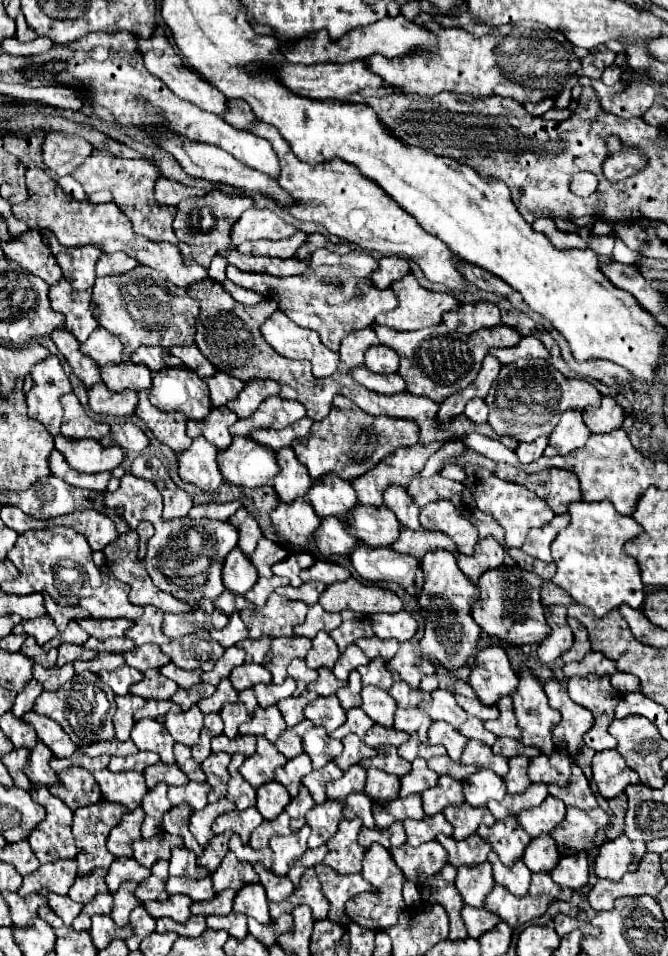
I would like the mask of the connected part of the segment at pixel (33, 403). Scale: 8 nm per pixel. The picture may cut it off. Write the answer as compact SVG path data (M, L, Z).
M51 355L39 361L31 369L31 377L35 381L35 387L25 393L29 417L43 423L51 435L57 435L63 419L63 407L59 399L61 395L71 393L71 383L63 373L59 357Z

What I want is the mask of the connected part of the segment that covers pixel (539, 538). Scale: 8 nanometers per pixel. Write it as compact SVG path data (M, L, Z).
M565 513L565 515L555 515L551 523L543 525L543 527L539 527L539 529L531 529L531 533L527 535L527 541L523 543L521 549L523 549L527 555L537 557L537 559L541 559L541 561L545 561L545 563L553 561L549 547L551 547L553 539L557 537L557 533L559 533L563 527L569 525L569 521L571 521L571 517L569 517L567 513Z

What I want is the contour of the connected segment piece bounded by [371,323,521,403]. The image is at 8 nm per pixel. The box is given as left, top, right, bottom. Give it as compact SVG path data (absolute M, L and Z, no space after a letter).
M375 323L371 325L371 329L377 333L379 343L391 347L401 357L401 367L397 373L407 381L407 391L413 395L429 397L435 403L441 403L451 393L469 387L481 369L483 355L487 355L491 347L515 347L521 339L521 335L507 325L481 329L479 333L473 335L451 333L451 331L445 333L445 325L425 327L407 333L399 333L395 329L387 329L387 325L375 325Z

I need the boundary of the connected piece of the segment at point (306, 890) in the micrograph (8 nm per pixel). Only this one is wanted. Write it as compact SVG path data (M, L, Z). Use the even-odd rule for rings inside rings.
M307 871L303 875L303 881L299 883L299 889L295 889L291 893L291 897L287 897L287 901L279 901L279 903L271 901L269 911L271 911L271 917L277 919L283 913L291 913L297 905L309 905L313 909L315 919L327 919L329 901L321 893L321 883L319 883L315 871Z

